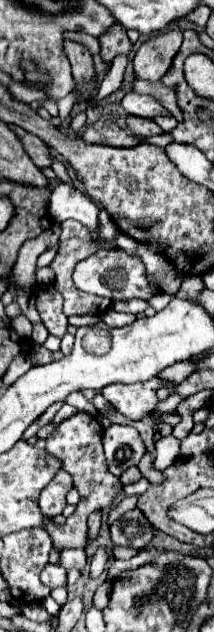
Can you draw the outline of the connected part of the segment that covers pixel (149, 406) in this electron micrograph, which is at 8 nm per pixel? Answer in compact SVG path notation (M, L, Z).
M153 377L145 383L133 383L133 385L107 385L101 393L105 399L127 419L145 419L151 411L157 409L157 389L165 387L169 393L177 393L177 385L171 381L163 381L159 377Z

